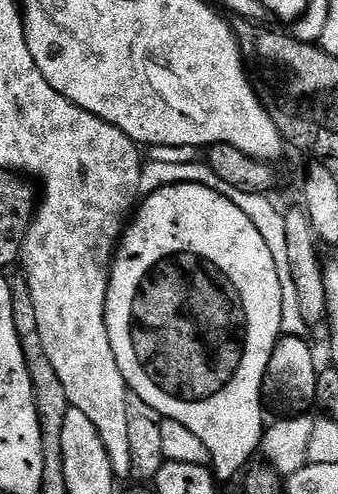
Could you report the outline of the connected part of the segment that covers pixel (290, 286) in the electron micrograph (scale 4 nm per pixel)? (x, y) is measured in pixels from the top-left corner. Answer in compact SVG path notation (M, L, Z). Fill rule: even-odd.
M150 160L144 161L143 171L141 172L141 184L139 185L140 195L146 196L157 192L161 188L169 188L177 184L201 184L205 188L213 188L217 193L224 194L253 224L257 227L257 232L261 232L261 237L265 239L269 252L273 252L273 264L277 264L277 276L281 280L281 324L283 325L282 333L284 335L306 335L309 327L305 320L301 318L301 307L297 301L297 284L293 284L293 276L289 269L289 260L287 241L285 237L285 220L283 219L284 211L278 210L270 201L272 200L266 194L254 194L253 192L240 192L233 188L233 184L228 184L225 180L220 180L213 173L213 168L209 168L206 161L200 160L193 164L157 164Z

